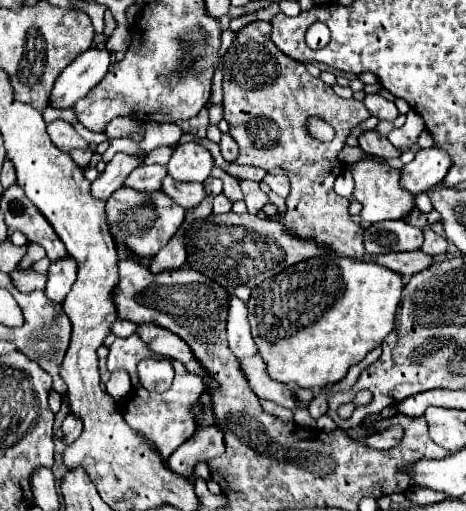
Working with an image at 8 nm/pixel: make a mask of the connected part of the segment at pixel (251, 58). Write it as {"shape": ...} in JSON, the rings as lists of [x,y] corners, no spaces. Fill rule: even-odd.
{"shape":[[[252,22],[246,28],[242,28],[232,46],[228,48],[224,56],[224,120],[230,124],[230,136],[240,146],[240,156],[236,164],[250,164],[264,168],[272,174],[282,174],[290,180],[290,194],[286,198],[286,212],[268,216],[269,219],[280,222],[288,232],[294,236],[300,236],[304,240],[314,240],[318,246],[324,246],[332,250],[336,256],[348,256],[362,260],[364,250],[364,228],[360,224],[354,224],[350,220],[350,200],[338,196],[334,191],[334,182],[338,174],[342,174],[344,166],[338,160],[338,152],[344,146],[344,140],[348,138],[350,130],[358,124],[362,124],[366,118],[370,118],[370,112],[366,110],[364,102],[358,102],[354,98],[340,98],[334,94],[332,86],[324,84],[320,78],[312,76],[302,62],[292,60],[290,56],[284,56],[274,44],[272,44],[272,24],[270,22]],[[308,118],[322,118],[330,126],[334,126],[336,136],[332,142],[320,142],[312,138],[306,130]]]}

